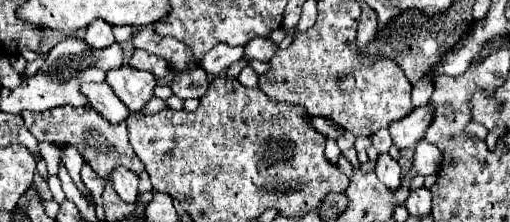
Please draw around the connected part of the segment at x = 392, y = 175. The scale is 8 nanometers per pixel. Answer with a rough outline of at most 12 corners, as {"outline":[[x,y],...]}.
{"outline":[[381,154],[375,168],[379,180],[397,190],[403,184],[401,166]]}

